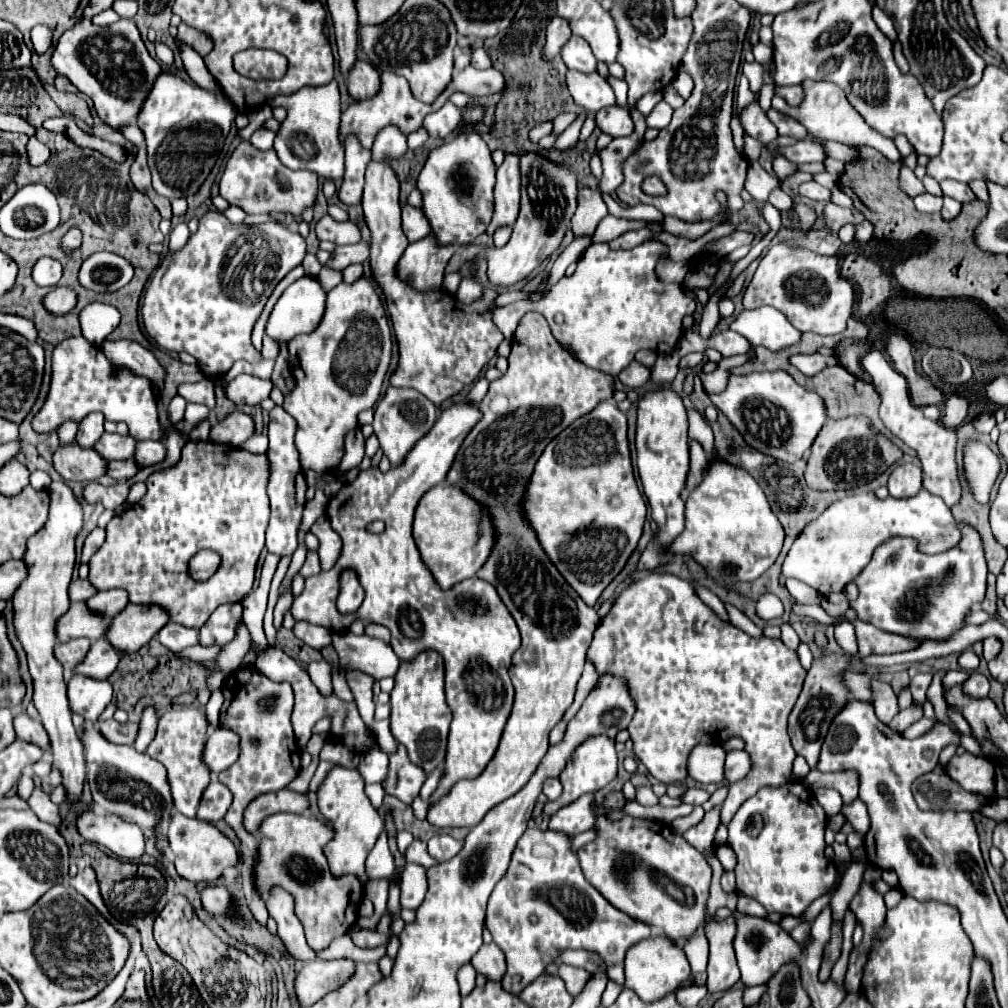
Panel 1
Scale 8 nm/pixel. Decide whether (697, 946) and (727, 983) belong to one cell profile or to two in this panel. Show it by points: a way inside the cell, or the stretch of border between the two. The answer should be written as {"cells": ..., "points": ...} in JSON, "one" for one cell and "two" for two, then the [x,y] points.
{"cells":"two","points":[[704,931],[705,937],[708,941],[709,950],[708,965],[706,968],[706,972]]}

